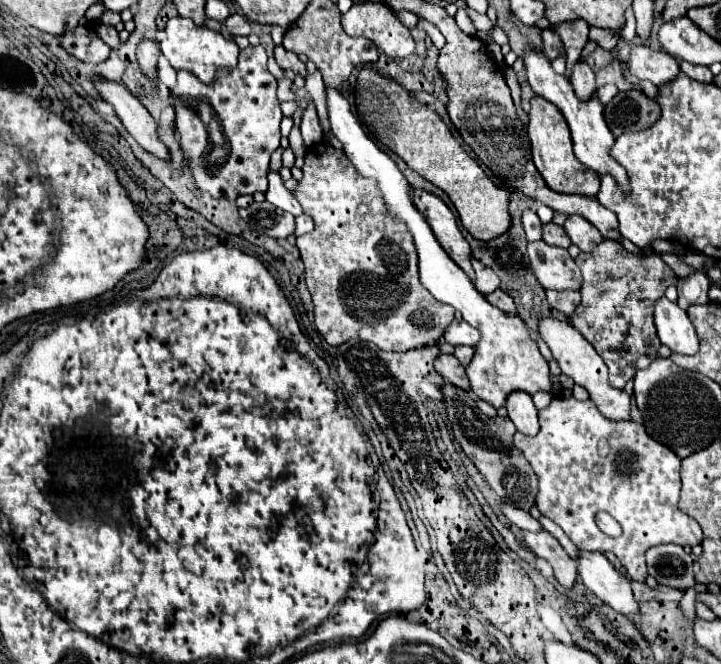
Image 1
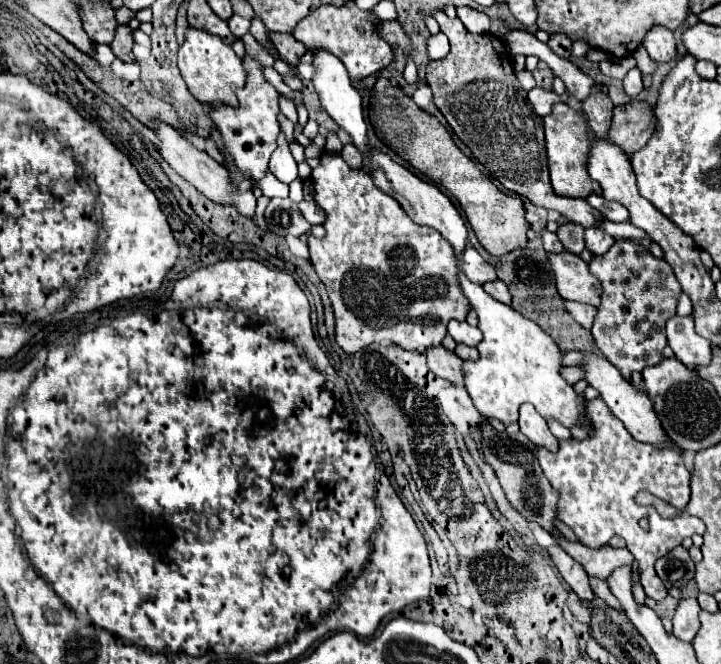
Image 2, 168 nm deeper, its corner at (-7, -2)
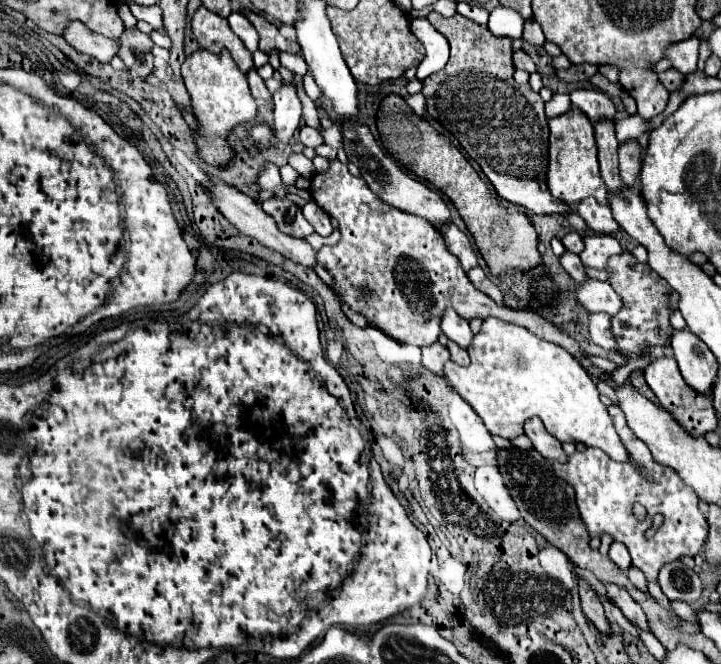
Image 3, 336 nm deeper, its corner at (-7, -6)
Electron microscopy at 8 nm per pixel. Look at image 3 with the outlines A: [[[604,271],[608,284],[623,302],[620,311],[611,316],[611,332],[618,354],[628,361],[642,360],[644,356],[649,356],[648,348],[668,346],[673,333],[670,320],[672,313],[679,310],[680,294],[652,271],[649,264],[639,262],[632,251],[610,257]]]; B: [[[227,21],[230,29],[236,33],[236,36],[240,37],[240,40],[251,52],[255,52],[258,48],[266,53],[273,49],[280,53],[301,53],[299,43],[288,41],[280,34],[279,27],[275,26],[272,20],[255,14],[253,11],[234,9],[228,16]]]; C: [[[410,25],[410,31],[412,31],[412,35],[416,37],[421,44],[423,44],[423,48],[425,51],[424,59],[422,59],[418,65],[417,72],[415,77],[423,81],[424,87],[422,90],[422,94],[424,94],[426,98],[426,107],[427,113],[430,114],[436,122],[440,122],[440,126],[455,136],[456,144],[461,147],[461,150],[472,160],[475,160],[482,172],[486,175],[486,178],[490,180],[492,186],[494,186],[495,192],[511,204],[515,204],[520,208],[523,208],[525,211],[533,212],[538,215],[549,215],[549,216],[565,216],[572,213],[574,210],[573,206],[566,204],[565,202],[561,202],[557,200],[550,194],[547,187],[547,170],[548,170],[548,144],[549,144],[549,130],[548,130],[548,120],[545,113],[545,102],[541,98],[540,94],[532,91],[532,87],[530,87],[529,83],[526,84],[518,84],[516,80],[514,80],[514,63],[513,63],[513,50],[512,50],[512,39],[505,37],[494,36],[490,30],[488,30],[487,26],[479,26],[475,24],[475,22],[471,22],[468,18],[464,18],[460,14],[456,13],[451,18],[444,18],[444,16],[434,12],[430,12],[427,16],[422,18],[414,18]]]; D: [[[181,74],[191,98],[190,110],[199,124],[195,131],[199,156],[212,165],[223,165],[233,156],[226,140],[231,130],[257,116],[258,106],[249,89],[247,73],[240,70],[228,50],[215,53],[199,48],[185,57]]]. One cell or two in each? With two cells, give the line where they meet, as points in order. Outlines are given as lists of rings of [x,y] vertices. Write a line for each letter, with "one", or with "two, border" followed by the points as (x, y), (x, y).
A: one
B: two, border (242, 10), (241, 12), (257, 32), (258, 47)
C: two, border (426, 17), (448, 42), (449, 52), (445, 64), (440, 69), (430, 73), (423, 81)
D: one

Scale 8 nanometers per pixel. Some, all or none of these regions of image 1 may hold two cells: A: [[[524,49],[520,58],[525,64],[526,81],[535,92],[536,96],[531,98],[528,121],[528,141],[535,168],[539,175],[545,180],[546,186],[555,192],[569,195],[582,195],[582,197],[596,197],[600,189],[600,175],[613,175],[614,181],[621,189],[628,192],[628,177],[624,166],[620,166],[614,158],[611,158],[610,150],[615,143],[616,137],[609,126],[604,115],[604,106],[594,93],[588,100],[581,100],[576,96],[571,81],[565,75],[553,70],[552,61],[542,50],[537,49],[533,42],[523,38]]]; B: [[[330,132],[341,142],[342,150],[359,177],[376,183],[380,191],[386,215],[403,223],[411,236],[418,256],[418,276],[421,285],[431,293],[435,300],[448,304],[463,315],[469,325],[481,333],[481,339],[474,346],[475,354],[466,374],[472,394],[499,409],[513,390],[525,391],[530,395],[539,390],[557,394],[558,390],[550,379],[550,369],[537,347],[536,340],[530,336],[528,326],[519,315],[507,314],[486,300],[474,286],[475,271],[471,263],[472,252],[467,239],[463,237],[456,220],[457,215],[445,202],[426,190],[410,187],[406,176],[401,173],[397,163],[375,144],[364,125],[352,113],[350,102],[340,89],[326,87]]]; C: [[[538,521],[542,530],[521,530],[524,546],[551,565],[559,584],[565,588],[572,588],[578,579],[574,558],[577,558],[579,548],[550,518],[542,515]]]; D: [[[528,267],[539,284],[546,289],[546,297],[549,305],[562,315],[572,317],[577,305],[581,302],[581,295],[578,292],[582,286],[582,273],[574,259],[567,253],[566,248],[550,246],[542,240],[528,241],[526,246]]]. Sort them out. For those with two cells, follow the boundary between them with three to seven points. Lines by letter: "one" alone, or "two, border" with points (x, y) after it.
A: two, border (536, 96), (544, 97), (560, 112), (568, 127), (574, 155), (579, 161), (599, 175)
B: two, border (410, 187), (412, 203), (424, 217), (434, 237), (450, 259), (472, 282)
C: two, border (542, 529), (548, 531), (573, 559)
D: two, border (546, 289), (562, 289), (577, 290)

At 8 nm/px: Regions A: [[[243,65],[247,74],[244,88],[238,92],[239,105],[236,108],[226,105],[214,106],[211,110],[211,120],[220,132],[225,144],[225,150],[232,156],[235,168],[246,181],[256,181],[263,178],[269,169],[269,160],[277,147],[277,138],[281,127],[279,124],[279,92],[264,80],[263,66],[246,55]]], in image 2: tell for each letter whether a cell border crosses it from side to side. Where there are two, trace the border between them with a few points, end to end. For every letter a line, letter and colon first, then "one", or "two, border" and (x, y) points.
A: one

